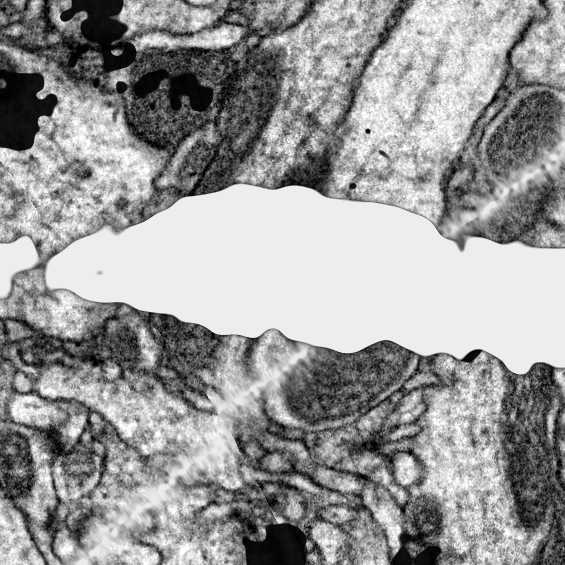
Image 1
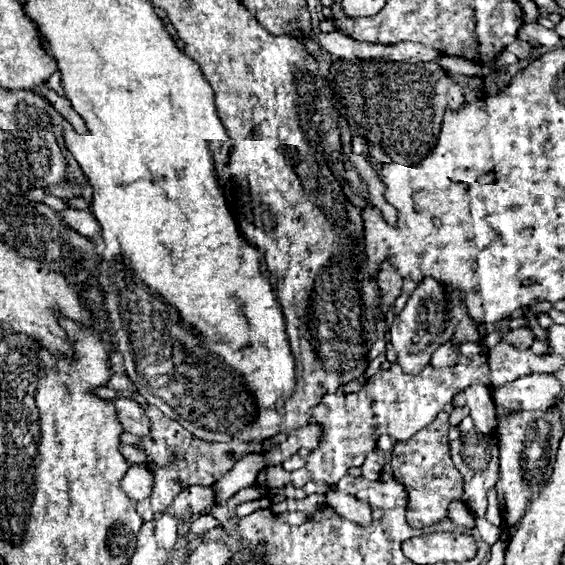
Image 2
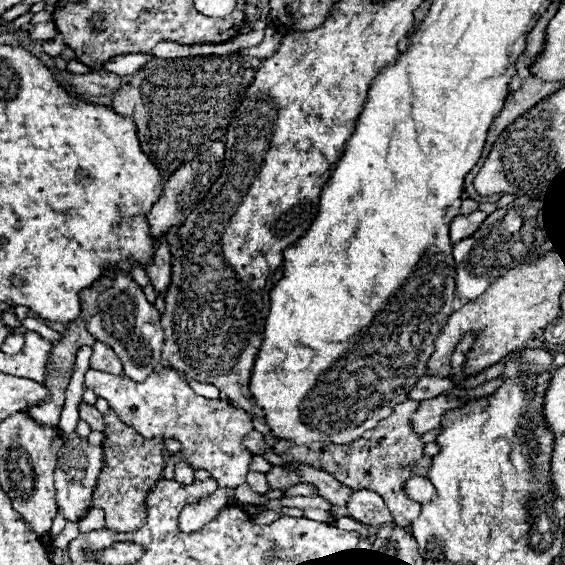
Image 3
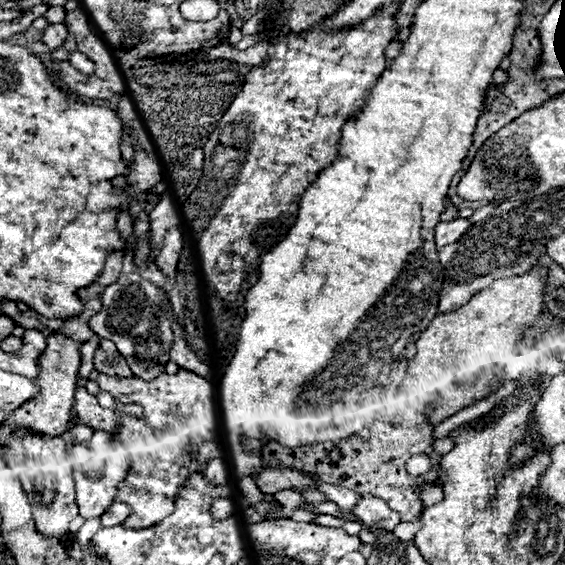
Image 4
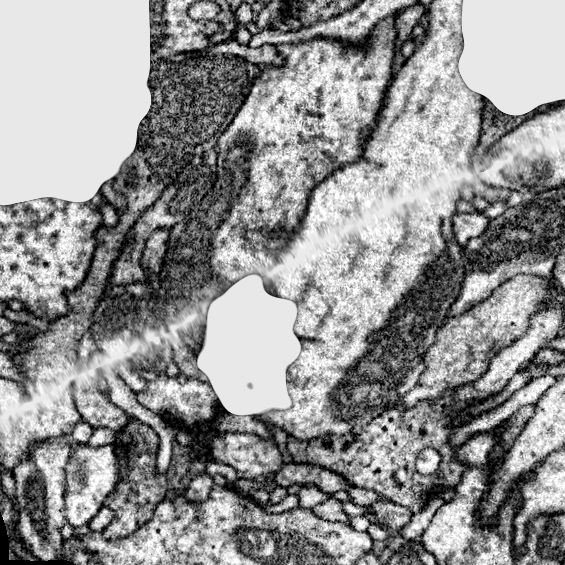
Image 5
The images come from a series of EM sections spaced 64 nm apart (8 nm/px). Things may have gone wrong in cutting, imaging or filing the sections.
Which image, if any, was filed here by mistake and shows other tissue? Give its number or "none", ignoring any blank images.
none

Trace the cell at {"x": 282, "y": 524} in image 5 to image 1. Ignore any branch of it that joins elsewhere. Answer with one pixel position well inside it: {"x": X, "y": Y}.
{"x": 209, "y": 562}

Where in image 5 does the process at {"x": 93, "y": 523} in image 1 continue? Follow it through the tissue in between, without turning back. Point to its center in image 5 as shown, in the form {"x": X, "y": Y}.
{"x": 105, "y": 516}

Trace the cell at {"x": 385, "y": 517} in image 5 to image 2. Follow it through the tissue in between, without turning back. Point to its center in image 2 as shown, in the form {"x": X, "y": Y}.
{"x": 194, "y": 499}

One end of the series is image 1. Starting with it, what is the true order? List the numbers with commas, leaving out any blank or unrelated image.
1, 2, 3, 4, 5

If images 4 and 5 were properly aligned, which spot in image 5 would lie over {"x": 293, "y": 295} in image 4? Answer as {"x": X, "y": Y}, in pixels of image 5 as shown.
{"x": 321, "y": 284}

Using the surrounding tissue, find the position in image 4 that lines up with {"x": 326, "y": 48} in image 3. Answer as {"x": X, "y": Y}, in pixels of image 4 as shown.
{"x": 309, "y": 53}

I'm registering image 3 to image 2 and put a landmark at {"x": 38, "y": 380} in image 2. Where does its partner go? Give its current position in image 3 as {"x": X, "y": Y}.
{"x": 512, "y": 382}

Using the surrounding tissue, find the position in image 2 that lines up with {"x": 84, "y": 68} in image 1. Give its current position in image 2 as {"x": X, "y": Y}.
{"x": 482, "y": 77}

